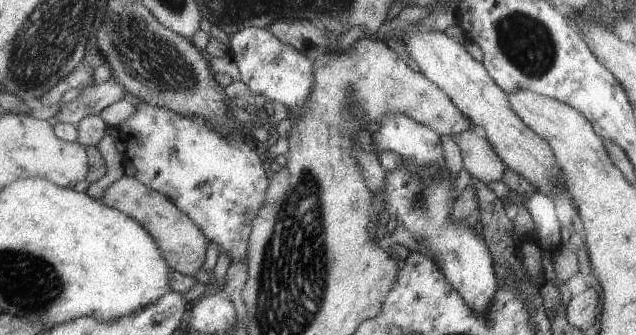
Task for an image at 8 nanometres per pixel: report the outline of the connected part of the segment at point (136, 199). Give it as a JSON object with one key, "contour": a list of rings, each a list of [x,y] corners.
{"contour":[[[126,175],[106,191],[106,197],[102,201],[106,205],[110,205],[114,209],[120,209],[126,215],[134,217],[138,223],[142,223],[154,235],[154,239],[158,241],[158,245],[160,245],[166,261],[170,263],[172,271],[180,271],[182,275],[192,277],[192,275],[198,273],[198,269],[204,267],[210,239],[202,231],[202,227],[190,215],[186,215],[168,195],[164,195],[160,191],[154,191],[152,187],[138,181],[136,177]]]}

